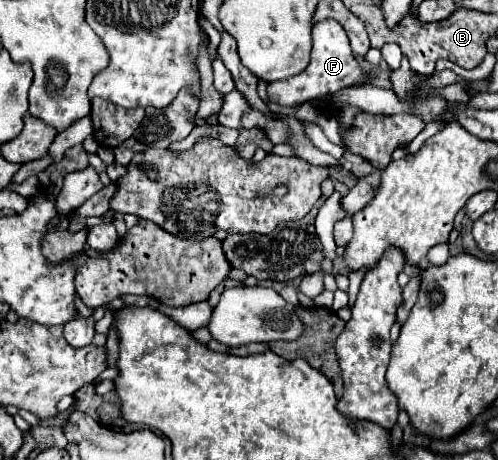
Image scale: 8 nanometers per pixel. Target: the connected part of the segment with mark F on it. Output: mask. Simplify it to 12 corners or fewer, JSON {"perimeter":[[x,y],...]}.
{"perimeter":[[313,26],[309,66],[267,86],[269,102],[299,106],[361,84],[347,32]]}

